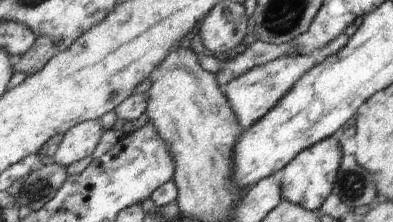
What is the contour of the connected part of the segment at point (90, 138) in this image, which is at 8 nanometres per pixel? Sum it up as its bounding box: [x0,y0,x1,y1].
[53,119,105,167]

